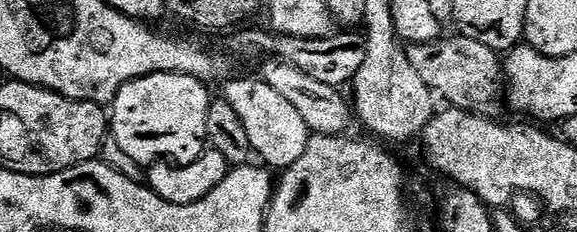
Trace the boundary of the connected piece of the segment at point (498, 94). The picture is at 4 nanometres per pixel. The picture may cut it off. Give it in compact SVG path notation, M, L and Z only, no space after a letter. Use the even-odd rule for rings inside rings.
M444 35L438 41L409 45L407 50L414 71L418 71L426 87L430 87L433 94L440 96L441 93L451 108L493 119L499 118L499 113L506 109L504 66L497 50L478 43L478 39L459 35Z

